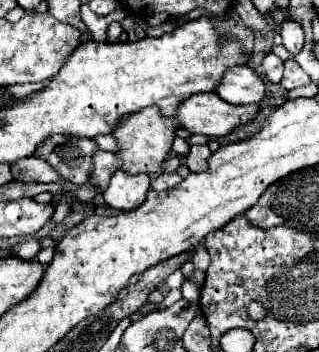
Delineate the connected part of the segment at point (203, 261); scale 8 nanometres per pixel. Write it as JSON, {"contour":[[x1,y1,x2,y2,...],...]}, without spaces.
{"contour":[[201,245,201,247,197,247,197,251,195,251,195,255,193,255,191,263,193,263,201,273,205,273,205,271,207,271,207,267,209,267,211,259,209,259,209,253,205,251,205,247,203,247,203,245]]}

